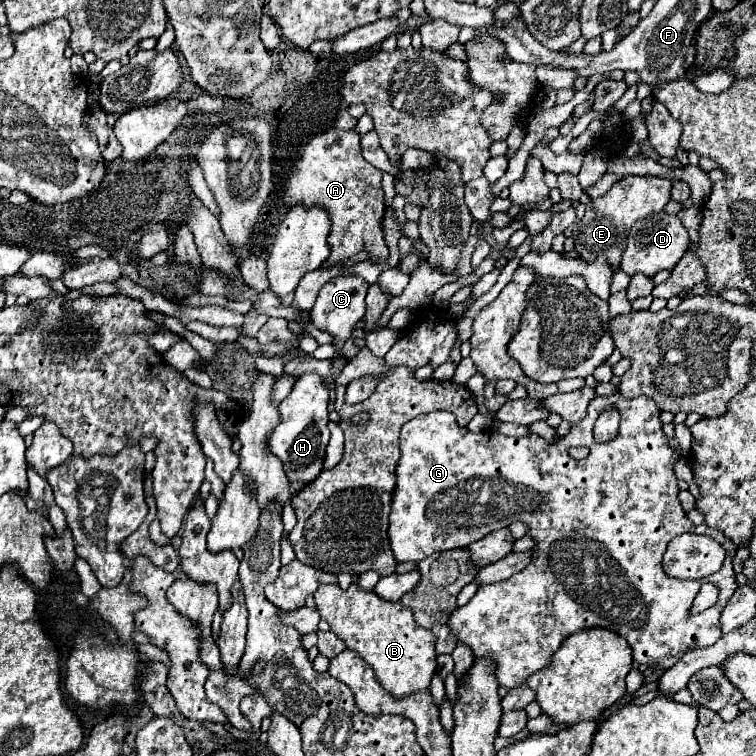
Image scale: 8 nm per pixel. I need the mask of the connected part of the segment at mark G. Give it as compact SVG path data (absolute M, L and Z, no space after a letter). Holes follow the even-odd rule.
M620 393L594 397L586 417L572 423L568 435L556 439L556 443L548 443L536 433L526 437L508 437L498 431L472 433L458 427L452 413L432 411L404 423L400 431L400 451L402 457L396 467L398 481L388 529L398 563L420 563L432 553L468 547L472 541L508 527L514 521L522 521L528 527L528 535L536 539L534 549L530 551L532 561L526 569L512 575L508 581L480 587L470 603L454 609L448 619L448 627L460 643L468 645L476 657L490 657L496 663L494 675L502 687L514 689L516 685L526 683L532 673L550 667L556 649L560 649L572 633L584 629L612 629L634 649L634 661L658 669L670 669L688 651L710 647L722 637L718 619L738 587L736 575L732 577L736 545L732 551L732 541L728 541L724 533L708 529L708 525L694 525L686 517L678 501L678 479L672 471L674 459L662 431L660 409L650 397L640 395L624 399ZM608 407L620 409L622 419L618 435L608 443L596 443L592 427L598 413ZM570 447L588 447L590 455L586 459L574 459L568 453ZM684 531L710 535L724 545L728 557L718 573L712 573L702 581L676 581L666 575L662 567L666 543ZM702 583L714 583L720 589L718 603L716 607L692 615L690 607Z

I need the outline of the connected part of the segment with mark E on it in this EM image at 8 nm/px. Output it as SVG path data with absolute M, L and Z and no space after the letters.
M652 175L624 177L622 181L614 183L606 195L594 199L586 207L584 219L578 223L578 227L574 227L572 239L574 239L574 249L578 251L580 259L584 259L588 263L602 259L616 271L620 267L622 251L628 241L630 229L634 227L636 221L646 219L648 215L660 213L664 209L664 205L670 201L670 187L672 187L670 179L652 177Z

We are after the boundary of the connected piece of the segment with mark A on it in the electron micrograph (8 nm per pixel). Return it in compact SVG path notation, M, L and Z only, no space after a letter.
M334 127L314 135L304 145L300 159L292 163L290 171L286 173L284 187L280 189L278 201L282 201L288 209L296 205L320 205L328 213L330 255L322 263L322 269L344 265L350 257L362 251L372 257L372 263L382 263L390 257L390 249L386 247L382 233L382 217L386 205L380 181L380 171L362 157L360 135L354 129L344 131Z

